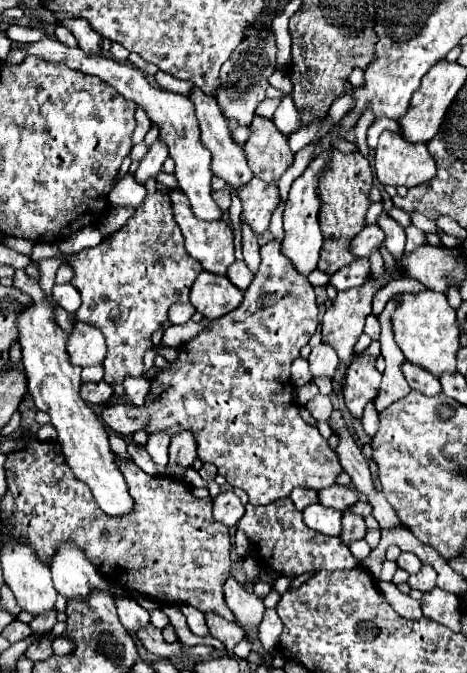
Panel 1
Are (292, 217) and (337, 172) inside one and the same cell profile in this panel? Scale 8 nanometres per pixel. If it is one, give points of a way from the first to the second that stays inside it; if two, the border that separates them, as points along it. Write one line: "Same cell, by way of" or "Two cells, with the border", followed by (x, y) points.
Two cells, with the border (323, 243), (323, 235), (319, 224), (319, 214), (322, 206), (320, 179), (325, 173), (325, 168), (328, 168), (330, 159), (332, 159), (332, 149)

